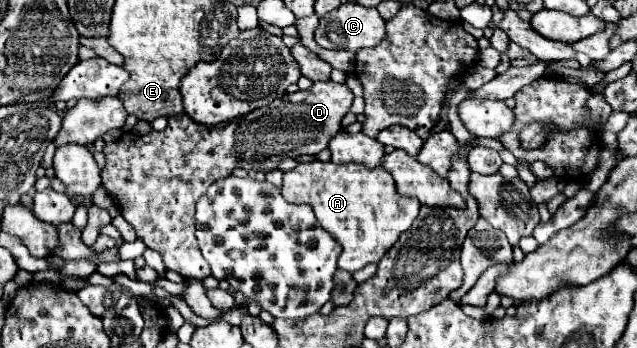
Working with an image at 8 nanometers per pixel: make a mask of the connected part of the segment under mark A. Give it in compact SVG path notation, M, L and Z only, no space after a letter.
M320 160L298 164L294 170L284 172L282 196L288 202L312 206L320 226L326 228L326 232L330 232L336 238L336 242L342 246L342 252L338 256L338 268L346 272L356 272L370 262L378 262L398 242L400 234L412 226L420 210L418 200L398 196L394 188L394 178L382 166L368 168L364 164L332 164Z

